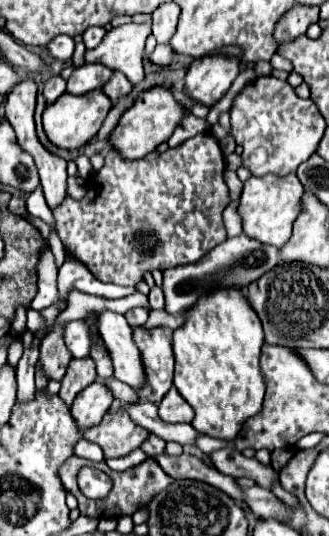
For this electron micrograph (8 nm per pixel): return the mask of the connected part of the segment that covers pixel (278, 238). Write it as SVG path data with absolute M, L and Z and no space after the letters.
M294 172L288 176L276 176L276 174L266 174L262 178L252 176L248 182L244 182L244 190L238 206L244 234L264 244L282 248L292 234L292 222L302 212L302 194L304 194L304 186L300 184Z

